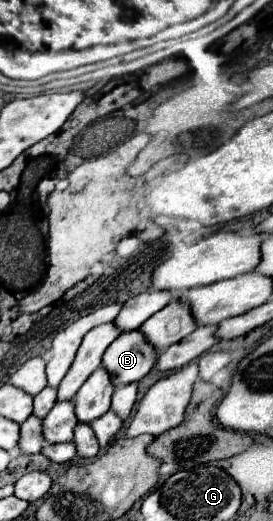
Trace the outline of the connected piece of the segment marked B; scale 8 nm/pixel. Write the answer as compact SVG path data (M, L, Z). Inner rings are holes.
M138 330L120 334L102 356L102 366L114 386L138 382L156 364L156 350Z

